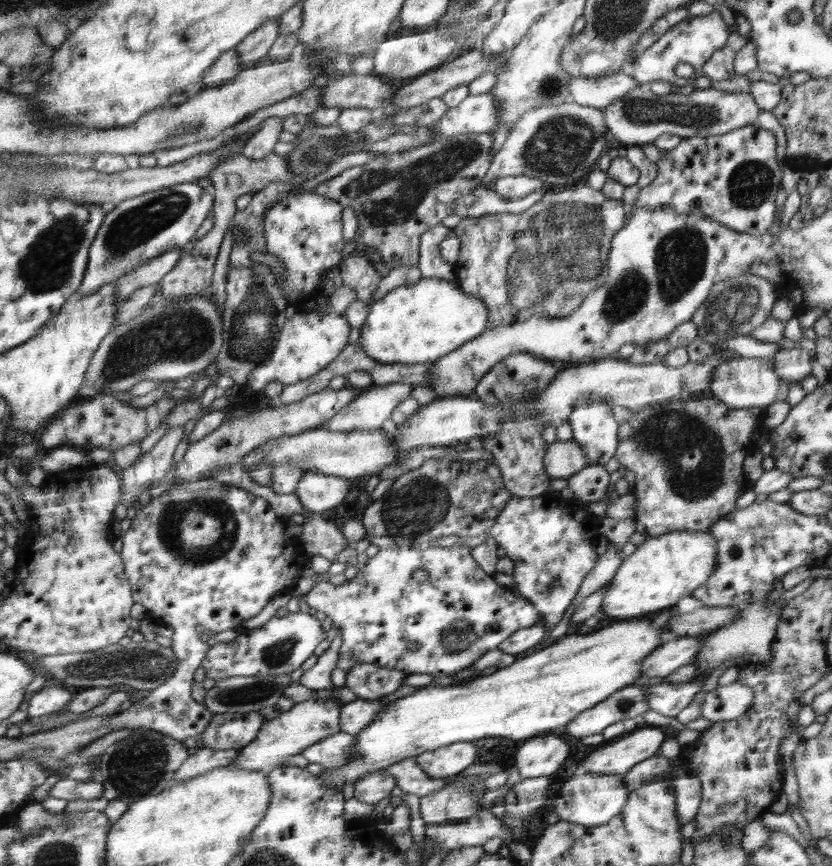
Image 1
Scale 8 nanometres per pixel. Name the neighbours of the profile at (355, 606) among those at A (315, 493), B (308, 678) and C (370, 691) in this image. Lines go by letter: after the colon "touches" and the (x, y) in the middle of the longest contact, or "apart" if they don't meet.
A: apart
B: touches (338, 655)
C: touches (386, 667)

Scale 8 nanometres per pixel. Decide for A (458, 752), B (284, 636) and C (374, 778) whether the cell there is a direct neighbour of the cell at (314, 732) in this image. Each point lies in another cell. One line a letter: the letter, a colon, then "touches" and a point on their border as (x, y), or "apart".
A: apart
B: apart
C: apart

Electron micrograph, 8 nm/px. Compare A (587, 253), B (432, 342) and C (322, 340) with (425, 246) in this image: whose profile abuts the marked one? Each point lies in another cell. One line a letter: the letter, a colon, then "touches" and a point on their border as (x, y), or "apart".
A: touches (455, 273)
B: touches (441, 279)
C: apart

